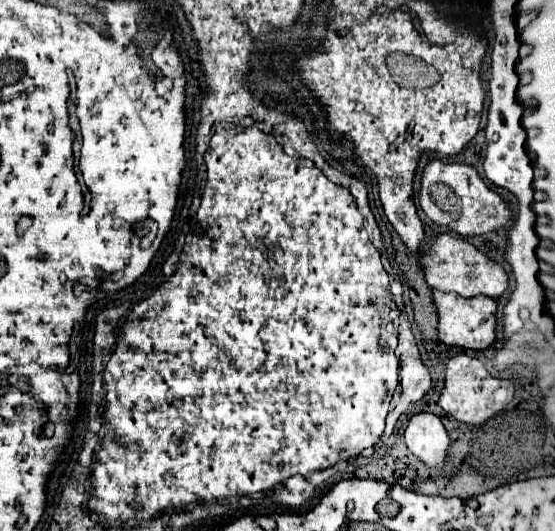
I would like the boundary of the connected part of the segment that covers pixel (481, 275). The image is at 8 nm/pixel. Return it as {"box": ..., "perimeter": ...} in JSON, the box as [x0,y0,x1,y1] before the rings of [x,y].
{"box":[419,233,507,297],"perimeter":[[[441,233],[433,239],[429,251],[419,255],[419,267],[425,273],[425,281],[433,289],[441,291],[453,291],[461,297],[475,297],[479,293],[489,297],[501,297],[507,289],[507,275],[503,267],[495,261],[491,261],[487,255],[483,255],[475,245],[471,245],[465,239],[459,239],[449,233]]]}

